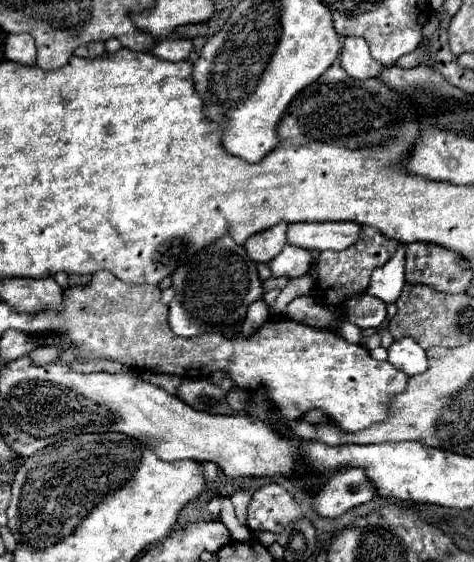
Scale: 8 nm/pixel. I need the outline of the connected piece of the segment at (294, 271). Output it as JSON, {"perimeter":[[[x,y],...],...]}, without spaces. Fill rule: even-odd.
{"perimeter":[[[285,244],[283,250],[269,262],[269,270],[273,278],[297,278],[307,274],[311,266],[311,252]]]}

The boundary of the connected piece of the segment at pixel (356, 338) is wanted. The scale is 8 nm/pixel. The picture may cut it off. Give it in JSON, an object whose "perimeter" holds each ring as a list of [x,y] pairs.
{"perimeter":[[[341,320],[339,322],[339,334],[347,340],[347,342],[353,342],[353,344],[359,344],[361,342],[361,328],[351,324],[349,320]]]}

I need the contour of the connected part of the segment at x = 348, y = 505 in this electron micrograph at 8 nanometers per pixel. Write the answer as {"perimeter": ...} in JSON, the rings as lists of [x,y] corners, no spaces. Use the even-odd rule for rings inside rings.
{"perimeter":[[[347,468],[333,474],[323,490],[313,498],[313,508],[325,518],[337,518],[347,510],[369,502],[377,496],[377,488],[363,468]]]}

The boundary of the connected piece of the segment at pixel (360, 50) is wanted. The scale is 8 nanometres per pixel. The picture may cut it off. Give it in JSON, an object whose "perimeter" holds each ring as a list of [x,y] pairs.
{"perimeter":[[[345,38],[343,40],[339,64],[351,78],[359,78],[359,80],[375,78],[383,70],[383,64],[371,58],[369,46],[363,38]]]}

